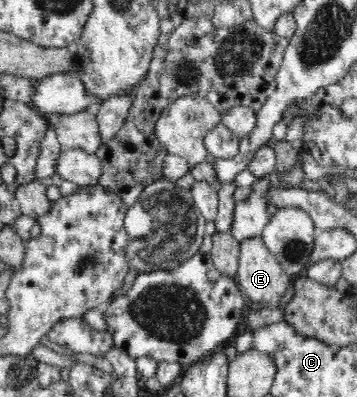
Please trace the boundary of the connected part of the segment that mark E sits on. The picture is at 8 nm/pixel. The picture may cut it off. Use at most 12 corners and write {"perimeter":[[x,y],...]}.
{"perimeter":[[261,237],[240,243],[234,278],[247,301],[279,308],[295,277]]}

